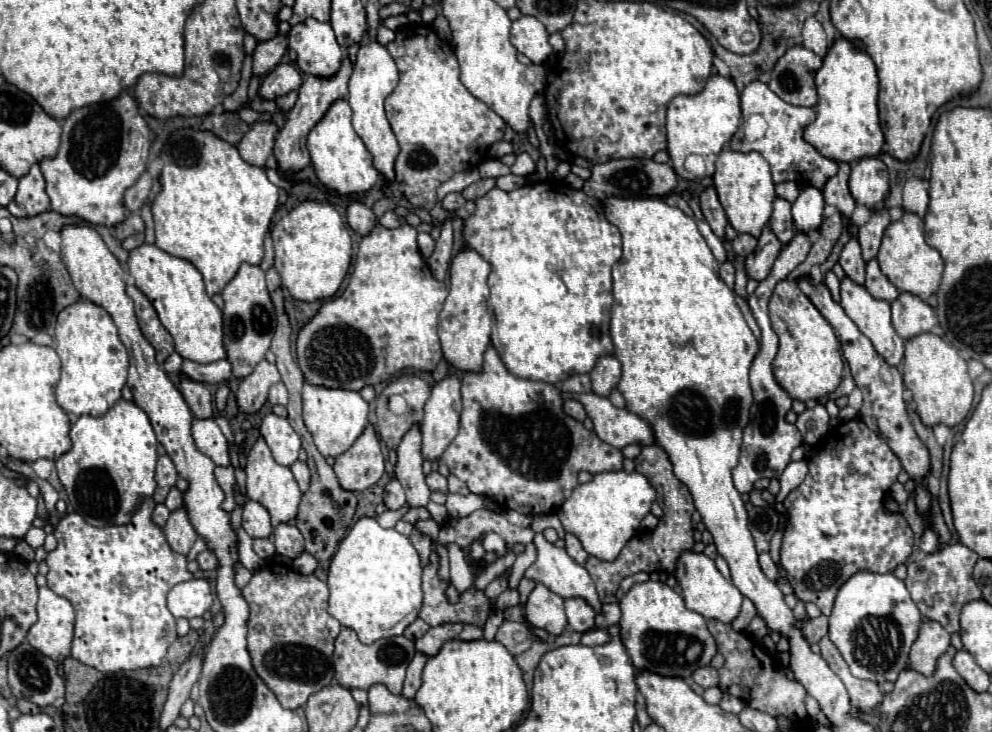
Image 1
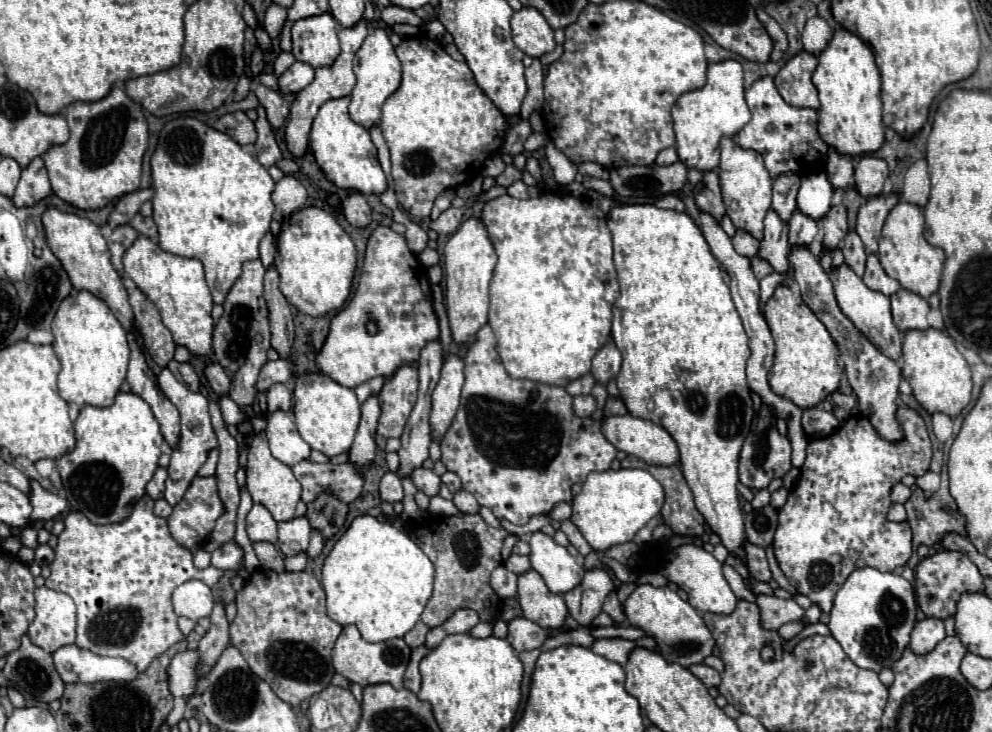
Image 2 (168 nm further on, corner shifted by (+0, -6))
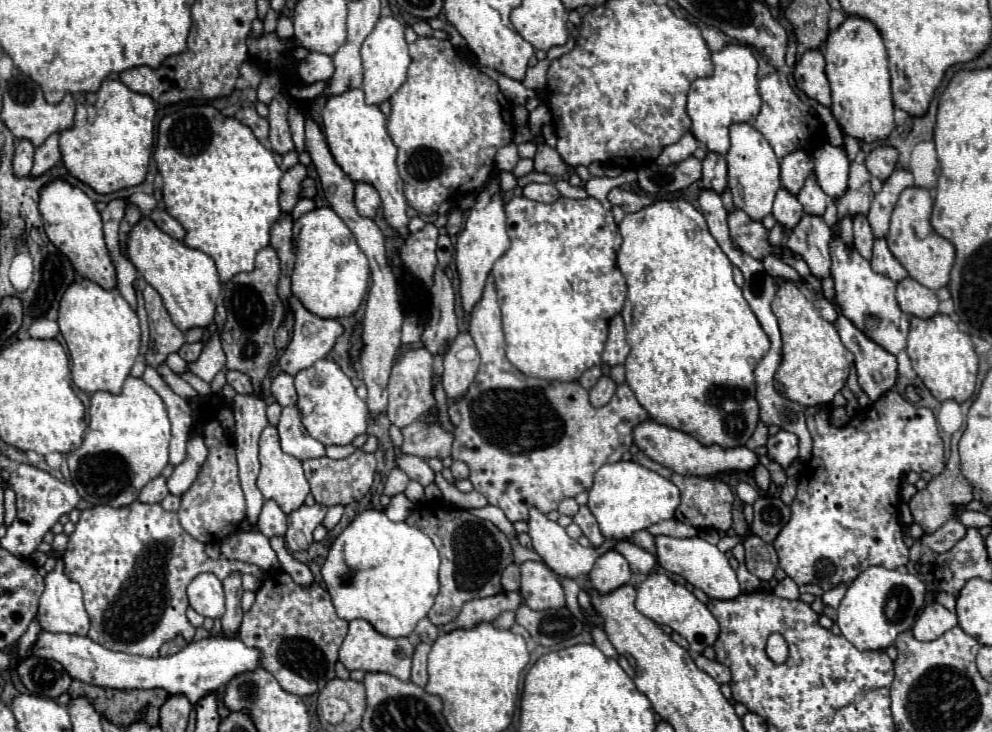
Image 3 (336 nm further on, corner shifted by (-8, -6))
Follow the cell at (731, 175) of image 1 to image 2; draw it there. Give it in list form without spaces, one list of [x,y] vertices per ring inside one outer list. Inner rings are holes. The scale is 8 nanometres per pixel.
[[[724,137],[720,141],[718,169],[720,169],[718,175],[720,175],[720,187],[722,187],[722,197],[724,197],[724,207],[728,217],[738,229],[748,231],[762,241],[762,231],[764,231],[762,221],[772,201],[772,177],[764,167],[762,155],[758,155],[758,151],[738,147],[738,143],[732,137]]]

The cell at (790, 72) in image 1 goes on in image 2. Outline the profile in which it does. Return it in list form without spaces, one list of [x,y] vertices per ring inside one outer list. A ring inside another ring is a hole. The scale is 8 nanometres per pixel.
[[[800,51],[792,59],[788,59],[786,65],[778,71],[774,81],[776,81],[778,93],[784,97],[786,103],[796,107],[810,107],[810,109],[820,107],[818,91],[812,83],[812,73],[816,65],[818,65],[818,59],[812,53]]]

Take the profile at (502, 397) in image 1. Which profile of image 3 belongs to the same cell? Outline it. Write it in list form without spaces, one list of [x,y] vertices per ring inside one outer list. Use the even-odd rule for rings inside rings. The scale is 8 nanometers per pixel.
[[[492,277],[478,307],[474,307],[474,315],[470,319],[470,335],[476,343],[482,363],[464,399],[452,403],[448,409],[454,425],[454,443],[450,457],[468,465],[474,489],[482,493],[490,505],[500,507],[506,513],[508,521],[528,521],[530,507],[536,507],[542,513],[554,511],[562,499],[576,497],[580,491],[590,489],[596,471],[606,463],[620,461],[622,455],[632,447],[632,429],[638,423],[646,421],[648,413],[626,383],[616,389],[608,405],[594,409],[588,401],[588,391],[582,389],[580,383],[558,383],[526,377],[506,359],[500,307],[496,301]]]

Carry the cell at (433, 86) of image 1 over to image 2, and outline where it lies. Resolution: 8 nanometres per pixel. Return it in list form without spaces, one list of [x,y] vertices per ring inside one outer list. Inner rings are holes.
[[[402,39],[396,55],[404,65],[404,79],[382,105],[380,129],[390,147],[394,191],[400,205],[412,217],[428,217],[438,193],[480,175],[484,161],[502,149],[506,117],[476,85],[470,67],[452,59],[438,41]]]

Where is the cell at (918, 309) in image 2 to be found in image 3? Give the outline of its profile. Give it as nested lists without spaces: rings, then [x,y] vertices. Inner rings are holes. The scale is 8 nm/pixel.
[[[906,277],[906,279],[902,279],[902,283],[898,283],[896,299],[898,299],[900,309],[910,317],[930,319],[938,313],[936,293],[924,285],[920,285],[912,277]]]

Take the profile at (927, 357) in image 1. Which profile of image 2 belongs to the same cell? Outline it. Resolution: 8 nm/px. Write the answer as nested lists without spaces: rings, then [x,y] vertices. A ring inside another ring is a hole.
[[[940,329],[906,331],[902,343],[902,375],[910,383],[914,397],[928,413],[946,413],[956,417],[968,403],[972,391],[970,365],[956,349],[954,339]]]

